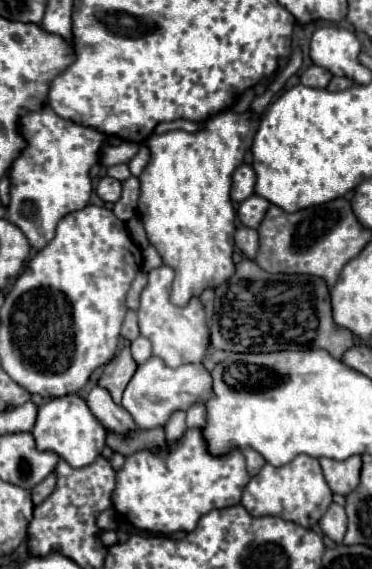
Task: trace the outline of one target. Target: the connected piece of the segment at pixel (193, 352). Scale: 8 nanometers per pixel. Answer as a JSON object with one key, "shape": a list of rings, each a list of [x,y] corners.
{"shape":[[[160,266],[148,272],[148,284],[140,296],[140,334],[152,342],[152,354],[162,358],[170,368],[200,362],[210,350],[208,320],[204,306],[198,296],[192,296],[186,306],[176,306],[170,300],[174,270],[170,266]]]}

